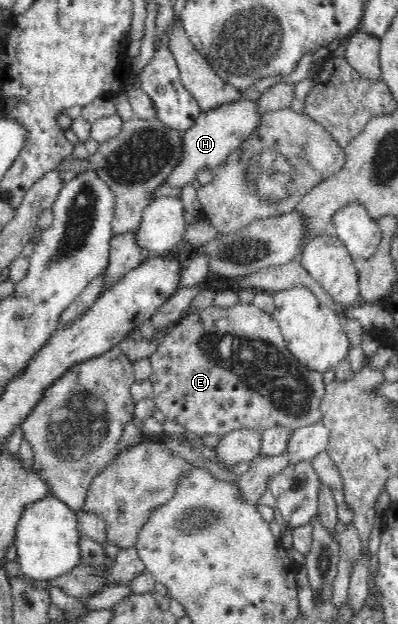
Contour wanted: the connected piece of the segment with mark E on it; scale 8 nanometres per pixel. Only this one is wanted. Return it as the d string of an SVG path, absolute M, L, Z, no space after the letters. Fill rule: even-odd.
M239 303L227 308L214 307L208 309L197 309L194 313L182 318L182 322L175 324L164 339L157 345L156 351L151 355L152 373L149 378L152 383L152 399L155 401L156 408L167 416L167 420L173 420L181 424L187 432L193 435L217 434L225 435L237 429L251 429L264 431L273 425L284 425L290 430L317 424L322 420L320 409L321 399L325 394L325 384L323 383L323 373L309 370L307 366L300 363L291 354L284 341L281 329L272 315L264 313L258 306Z

